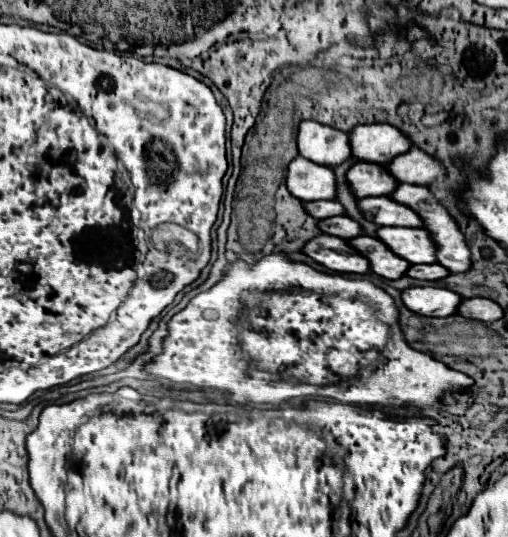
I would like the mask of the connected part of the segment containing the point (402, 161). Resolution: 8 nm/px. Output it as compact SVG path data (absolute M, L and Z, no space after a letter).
M410 148L402 156L396 156L392 162L388 162L384 168L390 172L390 176L394 176L398 184L418 186L426 186L438 176L446 174L444 166L426 152L422 152L420 148Z

